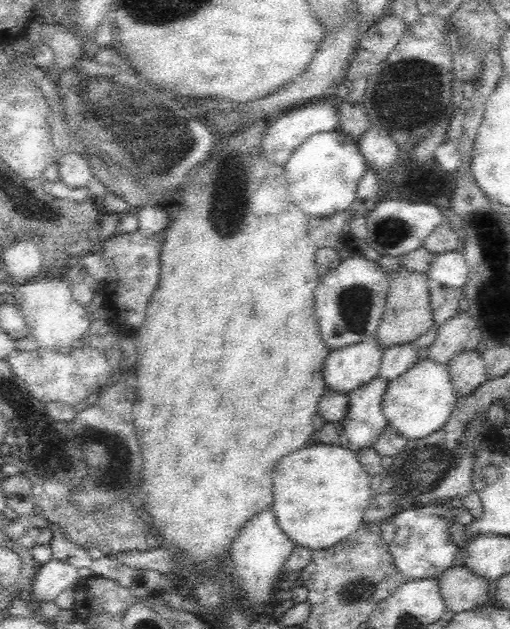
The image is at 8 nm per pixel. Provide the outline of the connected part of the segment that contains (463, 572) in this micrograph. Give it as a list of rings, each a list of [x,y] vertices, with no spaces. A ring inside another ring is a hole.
[[[464,564],[450,567],[437,579],[447,610],[464,612],[488,602],[489,580],[475,575]]]

